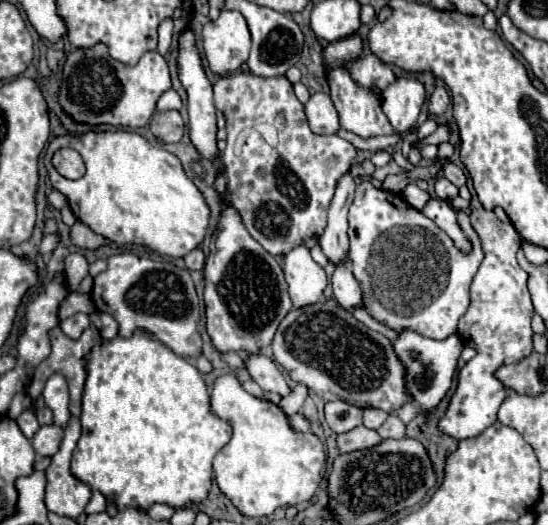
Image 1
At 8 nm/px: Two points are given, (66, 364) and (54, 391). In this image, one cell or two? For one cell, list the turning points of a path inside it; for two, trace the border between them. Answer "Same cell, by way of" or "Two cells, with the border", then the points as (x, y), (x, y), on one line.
Two cells, with the border (42, 396), (45, 384), (53, 374), (61, 374), (61, 376), (64, 376), (68, 384), (70, 394), (70, 413), (72, 414), (72, 417)

